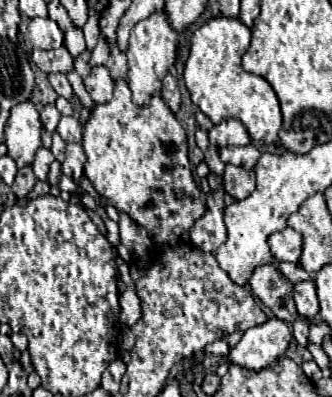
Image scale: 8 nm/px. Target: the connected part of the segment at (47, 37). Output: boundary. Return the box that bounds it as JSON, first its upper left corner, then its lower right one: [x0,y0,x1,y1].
[27,19,63,49]

